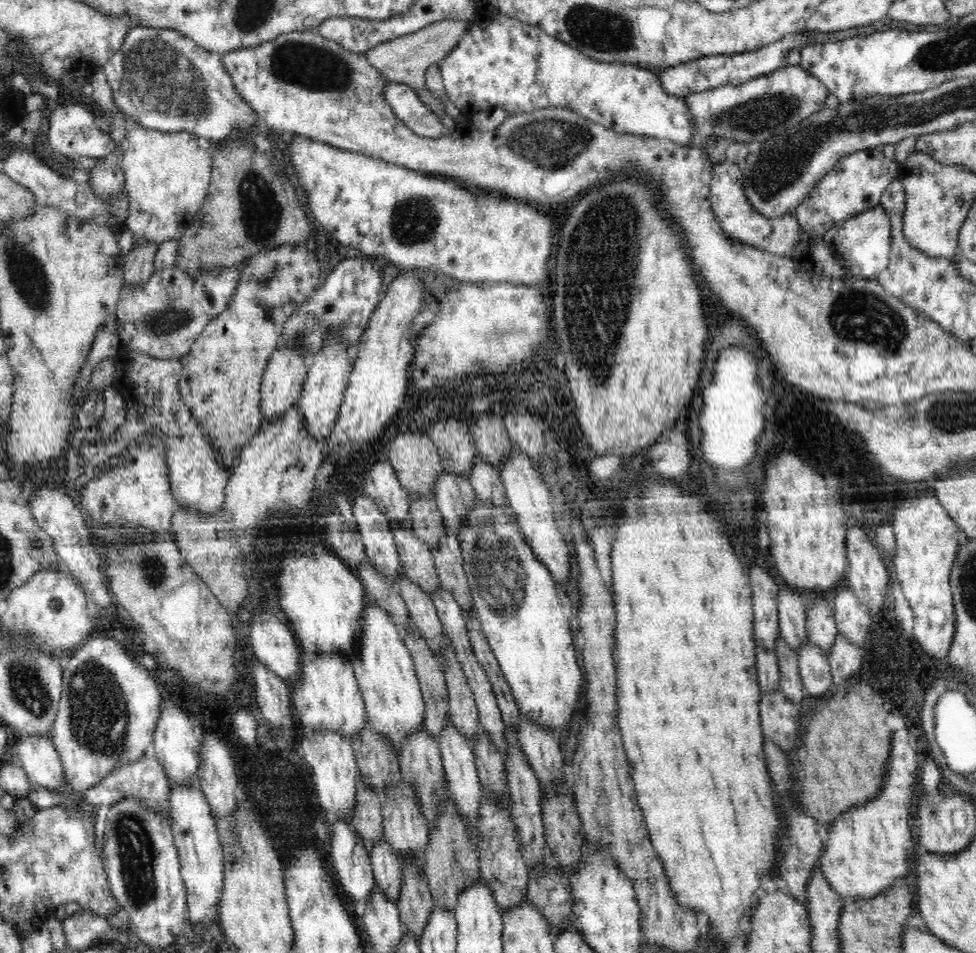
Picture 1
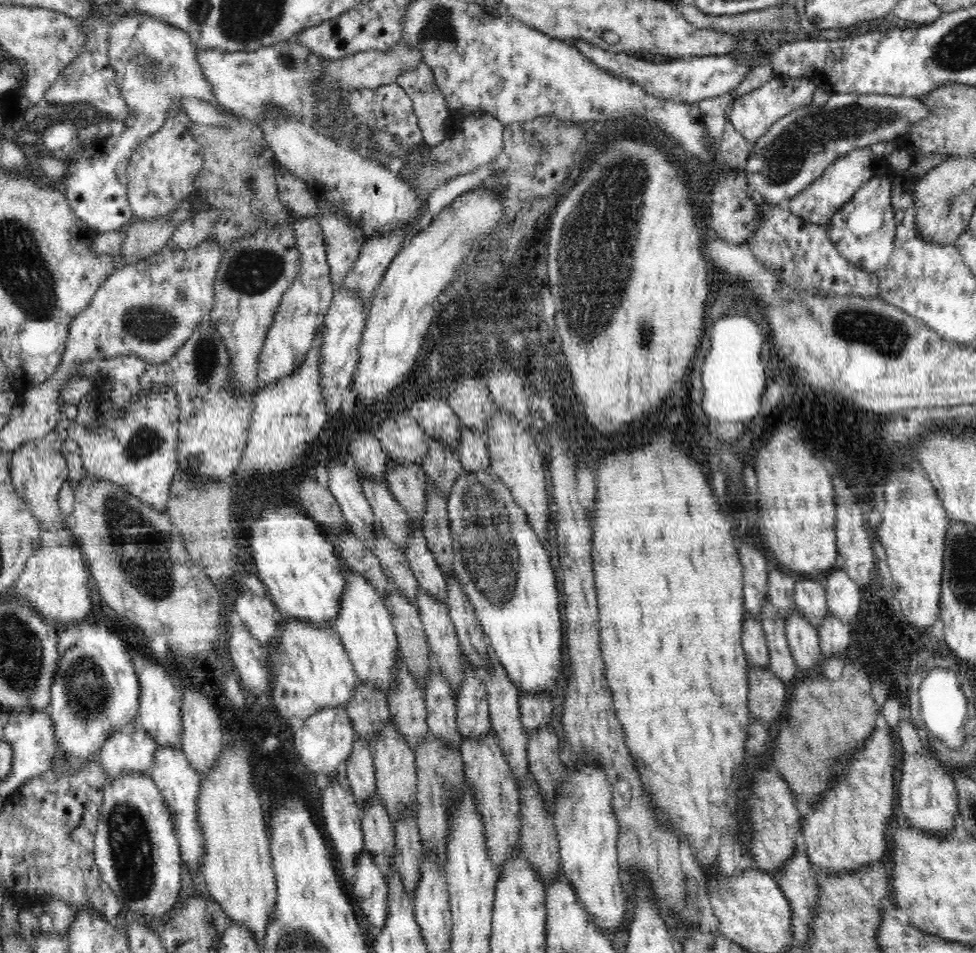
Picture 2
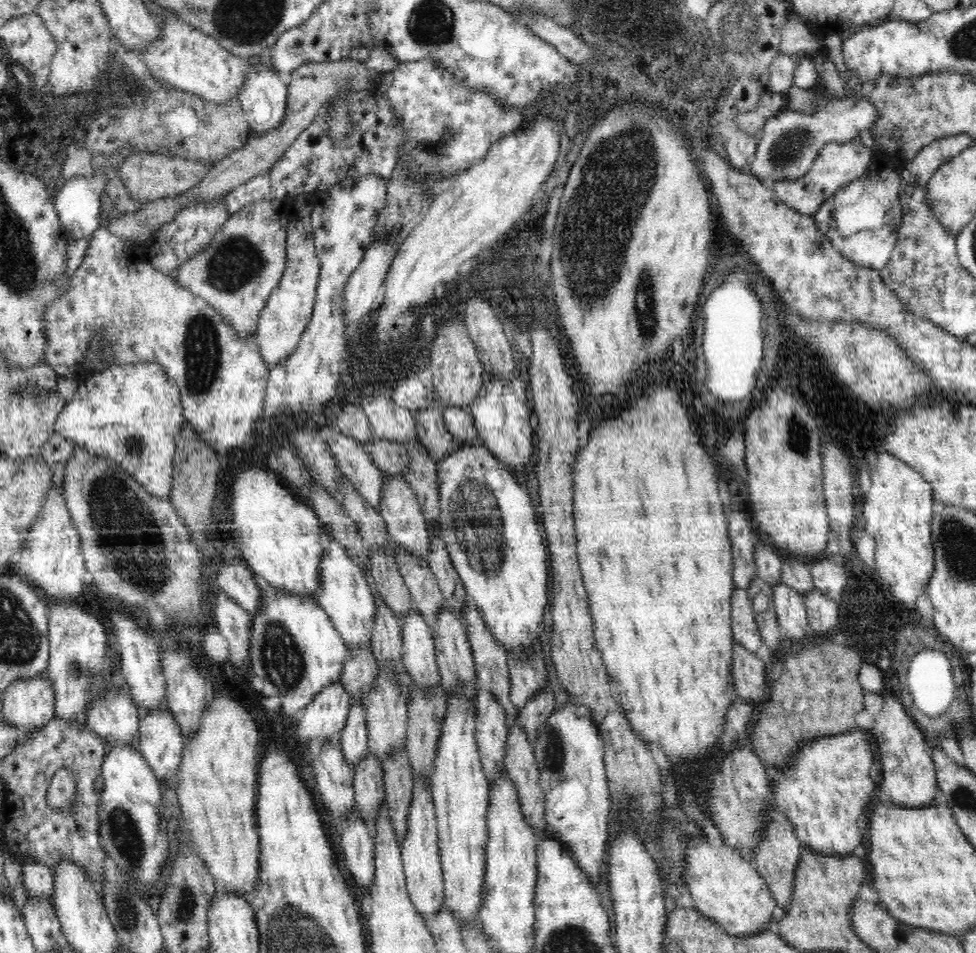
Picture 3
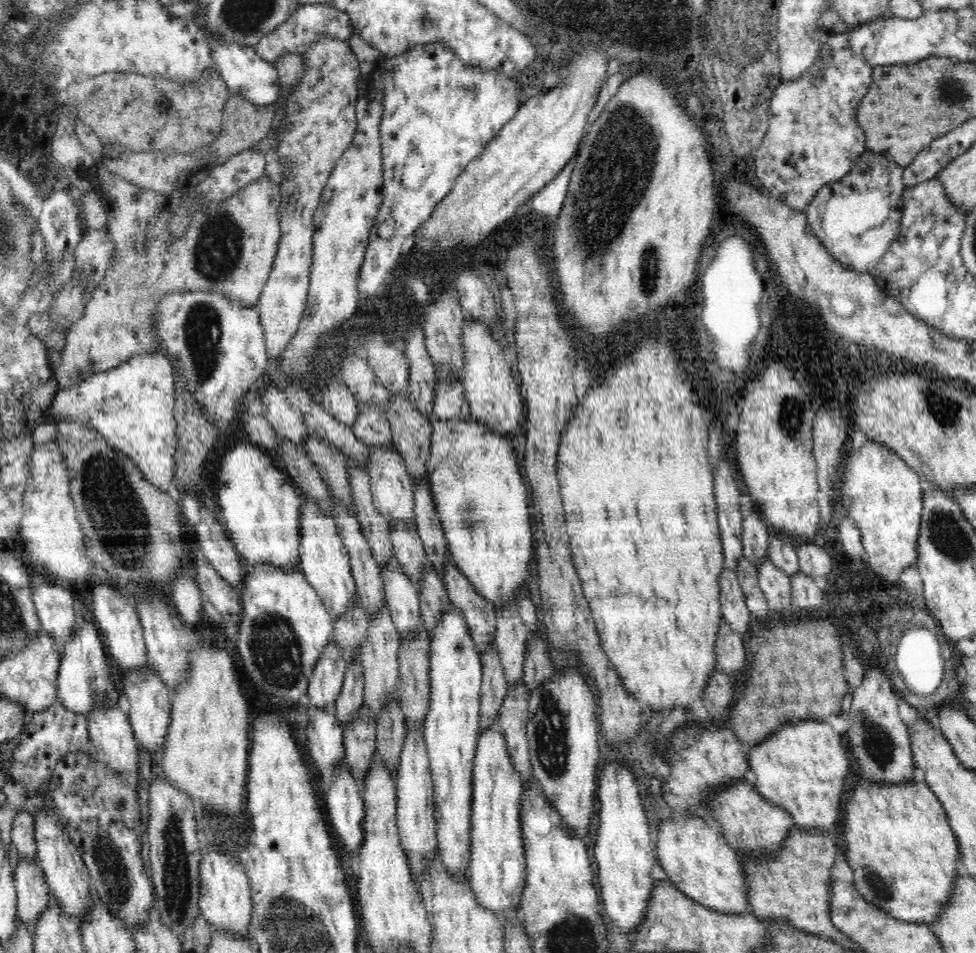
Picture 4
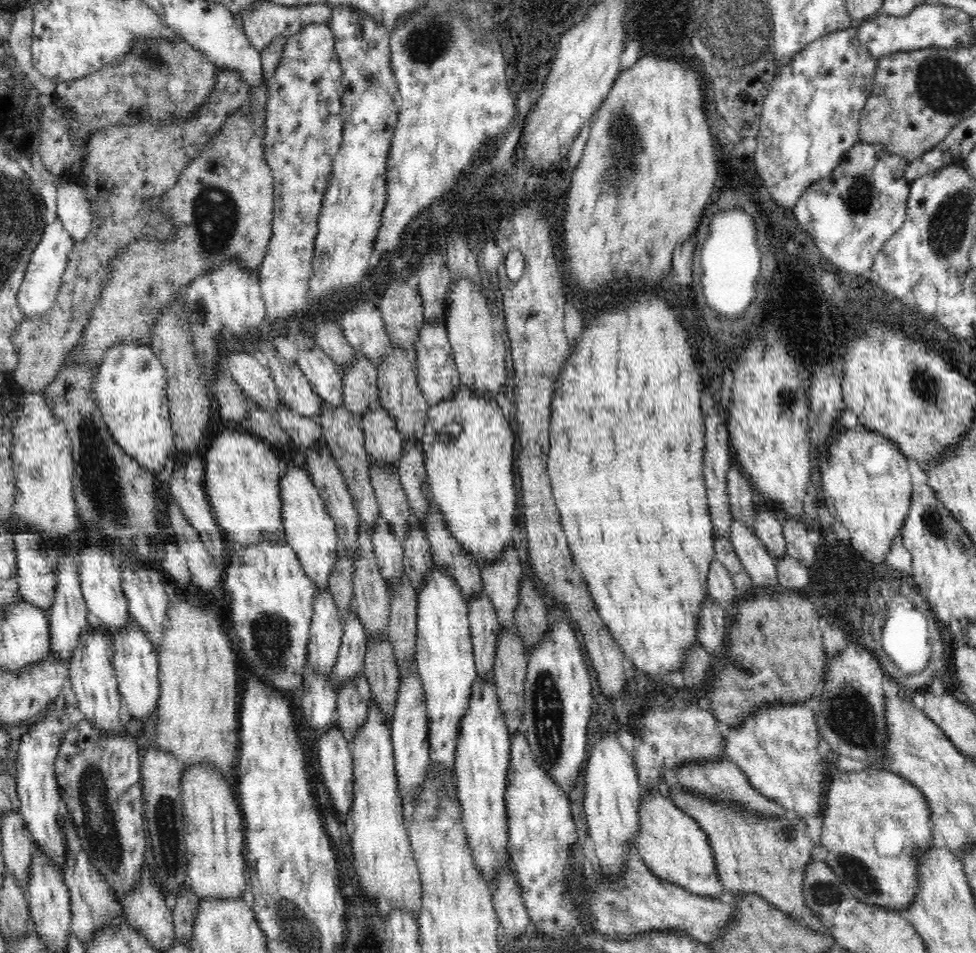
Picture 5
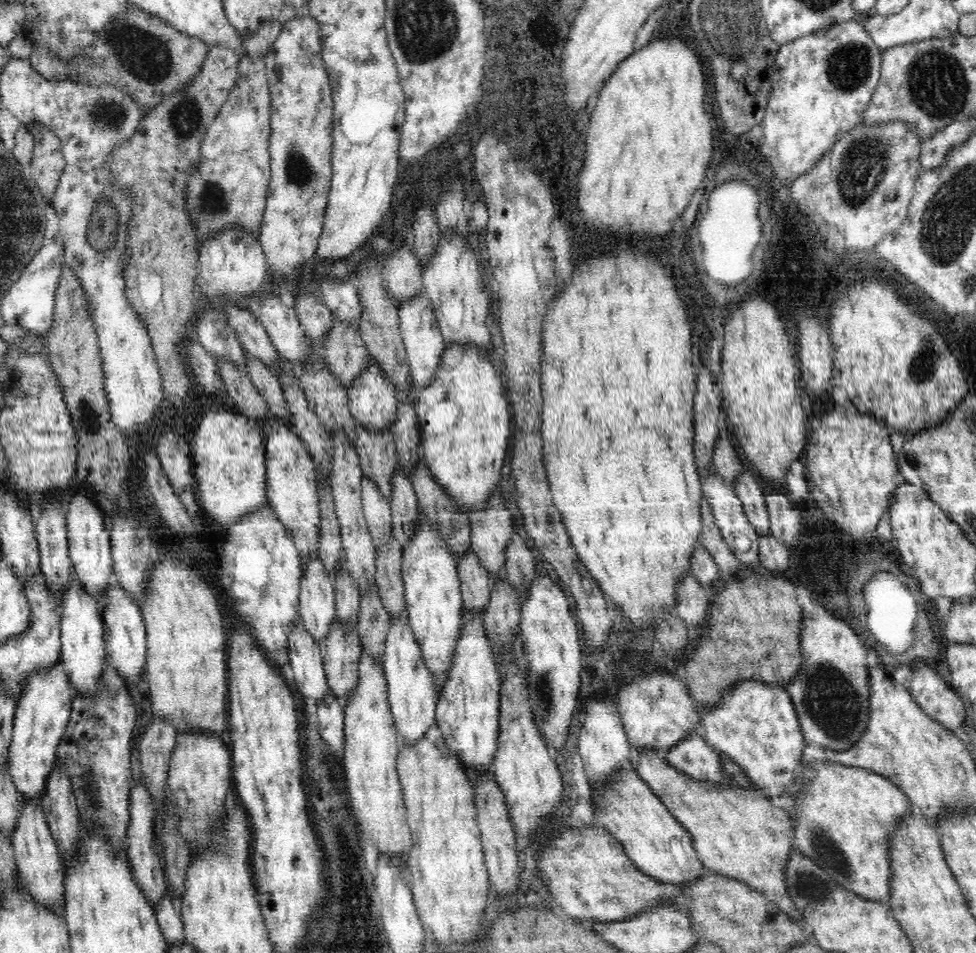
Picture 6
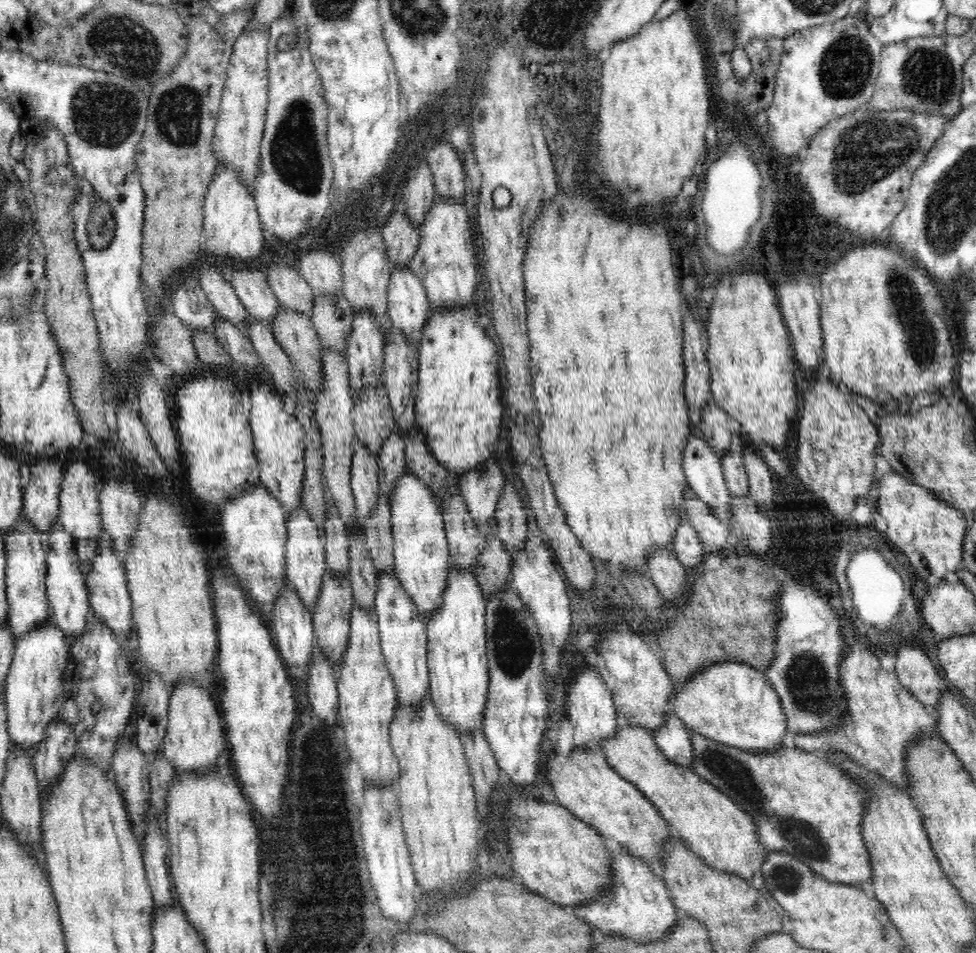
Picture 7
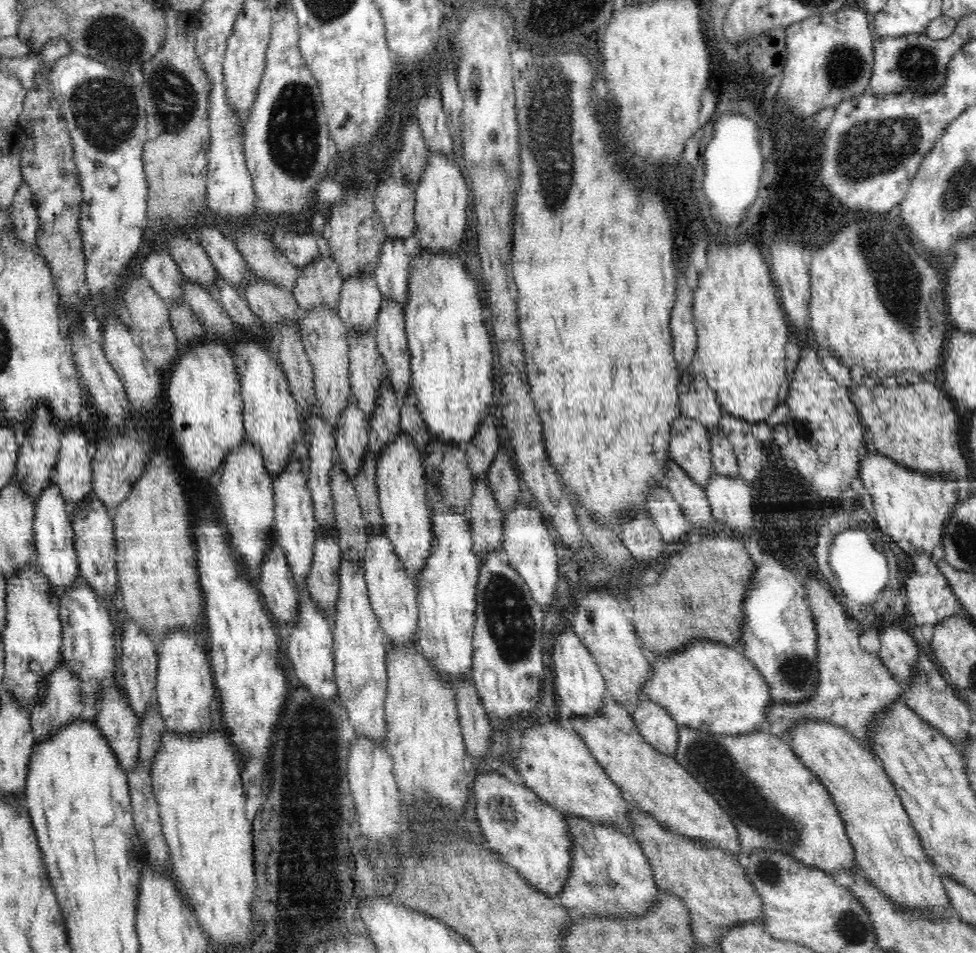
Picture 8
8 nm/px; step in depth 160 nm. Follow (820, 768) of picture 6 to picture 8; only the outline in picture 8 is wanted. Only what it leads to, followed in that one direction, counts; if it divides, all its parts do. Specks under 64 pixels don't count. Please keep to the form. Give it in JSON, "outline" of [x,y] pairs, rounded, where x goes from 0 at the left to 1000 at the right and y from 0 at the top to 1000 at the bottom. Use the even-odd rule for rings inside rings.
{"outline":[[[696,763],[695,781],[690,794],[746,853],[756,870],[760,896],[765,897],[781,890],[792,891],[847,917],[859,913],[873,917],[879,910],[866,865],[847,827],[797,771],[785,768],[785,764],[748,772]],[[768,848],[773,848],[773,856],[768,856]]]}

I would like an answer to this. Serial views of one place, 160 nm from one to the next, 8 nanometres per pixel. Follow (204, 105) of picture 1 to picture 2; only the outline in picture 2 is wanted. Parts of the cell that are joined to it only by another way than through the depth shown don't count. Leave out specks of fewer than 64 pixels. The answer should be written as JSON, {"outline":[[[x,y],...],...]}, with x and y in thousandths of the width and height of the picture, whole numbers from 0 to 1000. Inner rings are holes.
{"outline":[[[127,15],[121,23],[117,23],[117,27],[114,27],[111,60],[118,76],[118,87],[133,119],[140,122],[140,125],[134,128],[133,132],[130,132],[120,145],[113,144],[103,150],[90,153],[74,173],[66,203],[76,225],[94,241],[99,241],[100,244],[121,242],[136,228],[136,220],[130,207],[131,182],[129,178],[133,173],[133,164],[150,145],[162,139],[172,124],[188,124],[183,105],[191,102],[222,110],[217,91],[211,84],[210,78],[207,78],[207,69],[203,67],[202,52],[202,48],[196,44],[194,37],[188,31],[170,23],[162,23],[158,19],[147,19],[144,15]]]}

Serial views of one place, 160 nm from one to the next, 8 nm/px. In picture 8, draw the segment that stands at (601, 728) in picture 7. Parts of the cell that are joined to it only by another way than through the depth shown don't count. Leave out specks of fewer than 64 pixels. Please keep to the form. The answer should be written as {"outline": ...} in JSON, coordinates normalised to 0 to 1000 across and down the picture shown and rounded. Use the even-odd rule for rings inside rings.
{"outline":[[[583,656],[574,659],[569,672],[568,682],[566,682],[566,695],[568,707],[570,707],[568,711],[569,728],[573,741],[580,748],[606,754],[614,749],[614,745],[618,740],[618,732],[623,729],[620,711],[614,704],[609,689],[598,679],[587,658]]]}

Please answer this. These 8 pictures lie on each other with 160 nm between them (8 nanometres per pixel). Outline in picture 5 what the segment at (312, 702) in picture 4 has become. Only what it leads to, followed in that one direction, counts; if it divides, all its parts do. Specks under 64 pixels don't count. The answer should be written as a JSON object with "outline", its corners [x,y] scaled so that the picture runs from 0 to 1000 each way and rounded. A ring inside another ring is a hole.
{"outline":[[[325,618],[321,639],[315,697],[320,704],[338,708],[348,686],[351,654],[337,618]]]}

